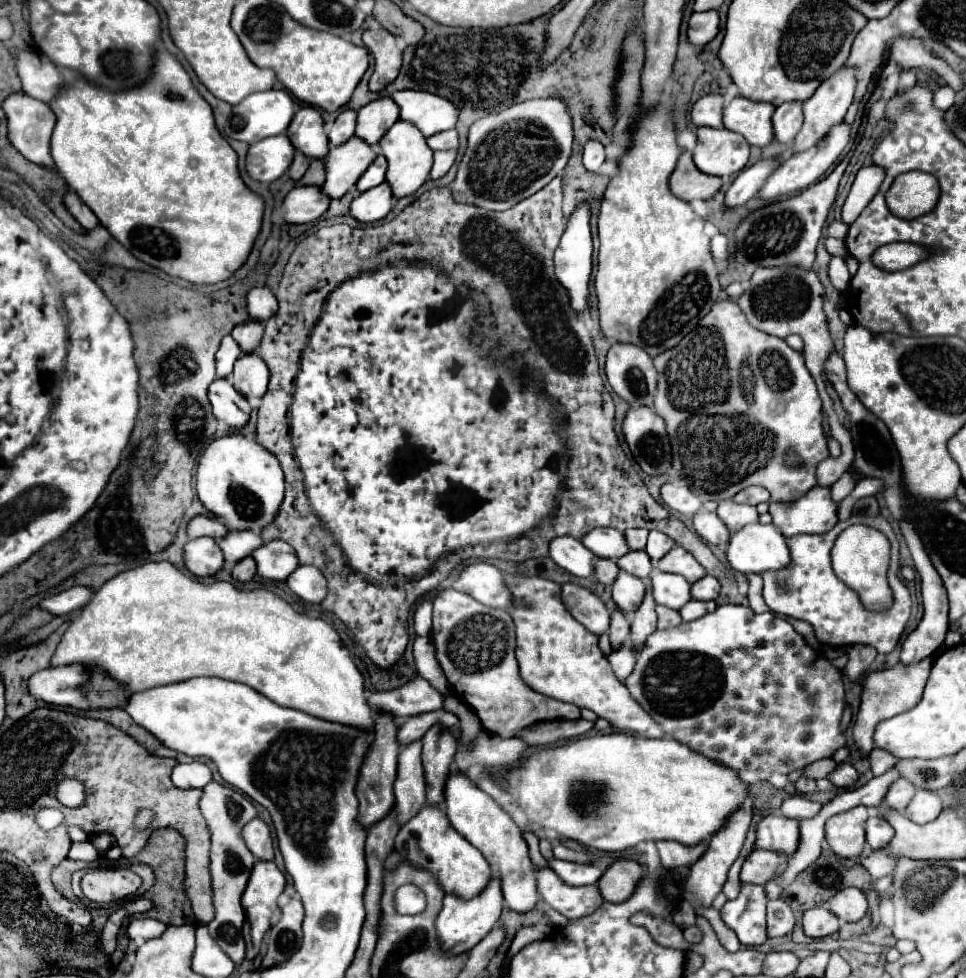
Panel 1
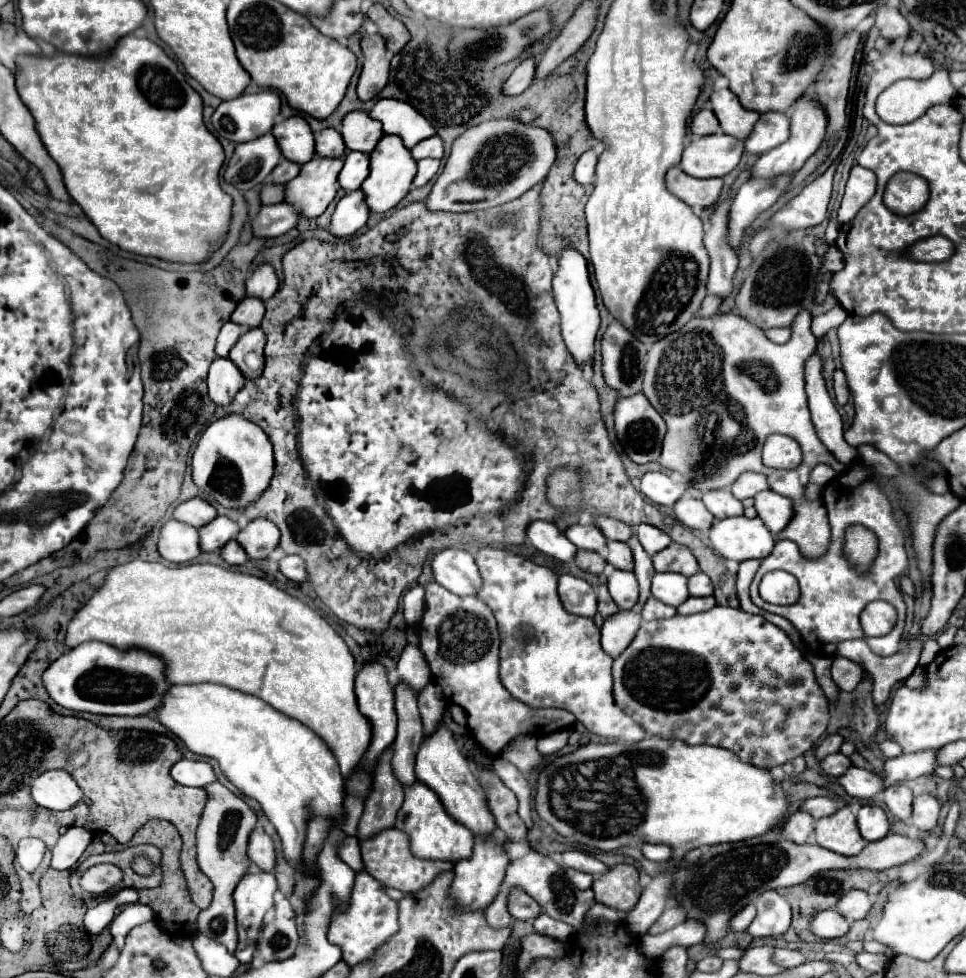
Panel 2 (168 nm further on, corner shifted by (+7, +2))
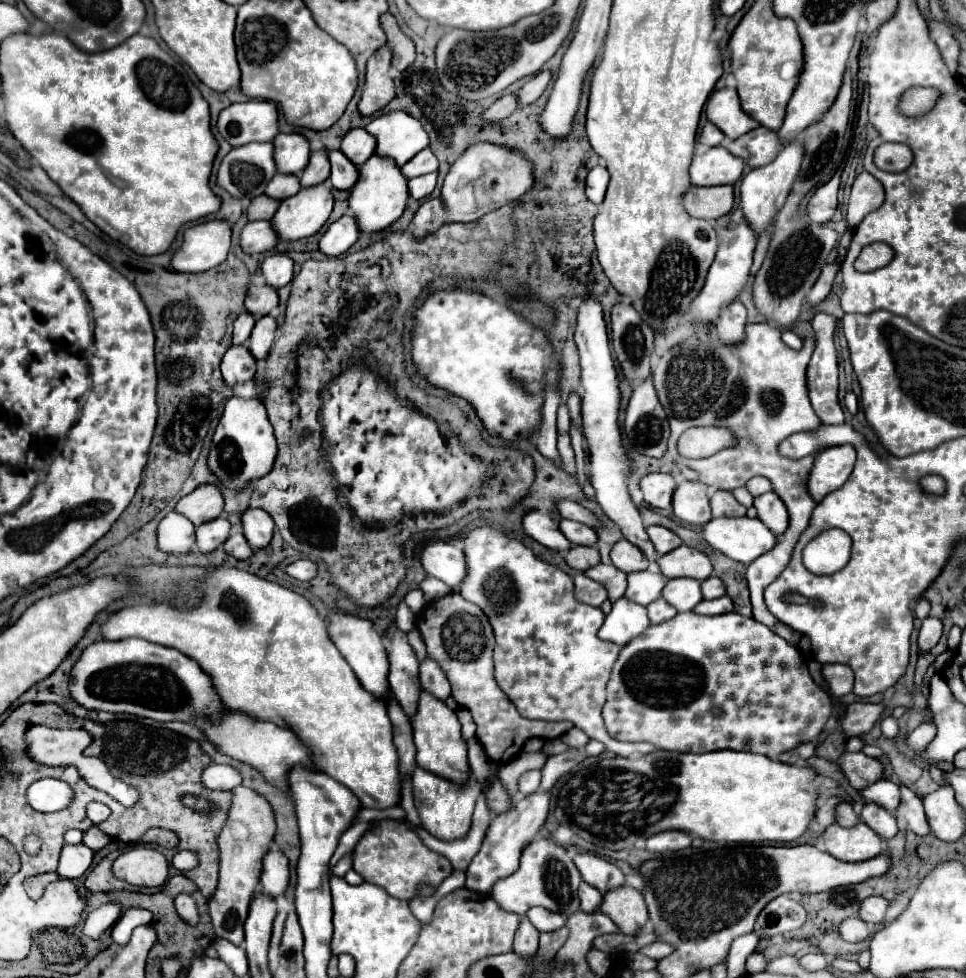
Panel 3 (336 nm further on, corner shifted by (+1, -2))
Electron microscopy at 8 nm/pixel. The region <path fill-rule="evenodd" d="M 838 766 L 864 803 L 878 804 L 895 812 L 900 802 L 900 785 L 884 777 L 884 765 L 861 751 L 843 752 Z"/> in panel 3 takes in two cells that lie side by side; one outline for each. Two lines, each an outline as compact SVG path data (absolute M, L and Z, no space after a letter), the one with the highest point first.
M861 751L843 752L838 766L843 771L843 775L847 777L850 786L857 791L884 778L884 765L881 761L869 757Z
M885 777L858 791L864 803L878 804L887 811L895 812L900 802L900 785Z

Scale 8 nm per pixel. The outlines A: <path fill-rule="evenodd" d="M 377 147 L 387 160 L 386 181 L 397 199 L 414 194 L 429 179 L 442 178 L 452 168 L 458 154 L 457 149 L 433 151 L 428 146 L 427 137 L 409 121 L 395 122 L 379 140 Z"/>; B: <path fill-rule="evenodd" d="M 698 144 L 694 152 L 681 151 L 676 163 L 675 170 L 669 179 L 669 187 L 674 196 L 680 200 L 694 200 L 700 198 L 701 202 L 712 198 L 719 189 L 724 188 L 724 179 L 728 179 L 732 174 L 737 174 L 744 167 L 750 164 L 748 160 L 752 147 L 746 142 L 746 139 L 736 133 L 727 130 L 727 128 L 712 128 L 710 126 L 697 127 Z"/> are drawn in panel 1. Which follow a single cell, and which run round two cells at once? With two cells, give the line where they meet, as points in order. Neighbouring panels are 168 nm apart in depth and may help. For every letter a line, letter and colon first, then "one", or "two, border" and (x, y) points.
A: two, border (434, 151), (432, 154), (433, 163), (428, 174), (429, 178)
B: two, border (693, 153), (692, 160), (702, 171), (724, 178)

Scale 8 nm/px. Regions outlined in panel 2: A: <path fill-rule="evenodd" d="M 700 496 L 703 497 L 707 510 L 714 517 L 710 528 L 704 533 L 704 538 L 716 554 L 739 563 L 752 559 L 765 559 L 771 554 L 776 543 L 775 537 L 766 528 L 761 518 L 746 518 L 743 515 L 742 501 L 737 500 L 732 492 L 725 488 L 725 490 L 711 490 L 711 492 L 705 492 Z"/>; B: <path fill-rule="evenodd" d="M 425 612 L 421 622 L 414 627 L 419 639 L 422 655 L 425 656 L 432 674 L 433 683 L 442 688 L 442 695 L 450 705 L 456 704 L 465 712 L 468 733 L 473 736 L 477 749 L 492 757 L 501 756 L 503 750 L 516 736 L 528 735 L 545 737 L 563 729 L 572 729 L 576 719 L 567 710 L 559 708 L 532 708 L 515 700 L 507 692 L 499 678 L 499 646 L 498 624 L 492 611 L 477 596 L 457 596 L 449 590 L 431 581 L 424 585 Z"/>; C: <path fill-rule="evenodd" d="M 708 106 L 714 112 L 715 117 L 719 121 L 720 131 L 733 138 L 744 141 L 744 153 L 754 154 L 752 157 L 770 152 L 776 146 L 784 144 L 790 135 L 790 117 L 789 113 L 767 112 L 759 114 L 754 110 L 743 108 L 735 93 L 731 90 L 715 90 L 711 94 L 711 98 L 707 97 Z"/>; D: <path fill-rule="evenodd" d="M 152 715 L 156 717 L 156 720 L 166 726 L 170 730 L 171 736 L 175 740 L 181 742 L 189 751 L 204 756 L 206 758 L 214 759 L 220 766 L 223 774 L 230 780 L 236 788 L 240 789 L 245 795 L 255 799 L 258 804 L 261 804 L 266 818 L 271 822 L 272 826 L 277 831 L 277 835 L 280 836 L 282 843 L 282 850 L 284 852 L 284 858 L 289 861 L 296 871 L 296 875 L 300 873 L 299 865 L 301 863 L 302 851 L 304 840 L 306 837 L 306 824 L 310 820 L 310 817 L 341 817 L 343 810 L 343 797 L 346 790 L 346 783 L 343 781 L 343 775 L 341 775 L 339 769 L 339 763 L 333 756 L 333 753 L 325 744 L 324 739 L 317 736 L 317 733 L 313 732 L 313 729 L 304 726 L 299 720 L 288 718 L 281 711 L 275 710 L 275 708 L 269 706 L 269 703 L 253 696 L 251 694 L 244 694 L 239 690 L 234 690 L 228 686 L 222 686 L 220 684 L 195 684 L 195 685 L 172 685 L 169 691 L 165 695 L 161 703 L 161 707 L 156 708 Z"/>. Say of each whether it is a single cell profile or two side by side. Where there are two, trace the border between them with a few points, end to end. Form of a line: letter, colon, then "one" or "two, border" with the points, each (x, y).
A: two, border (742, 515), (728, 516), (714, 519)
B: one
C: two, border (760, 114), (753, 127), (745, 140)
D: one

